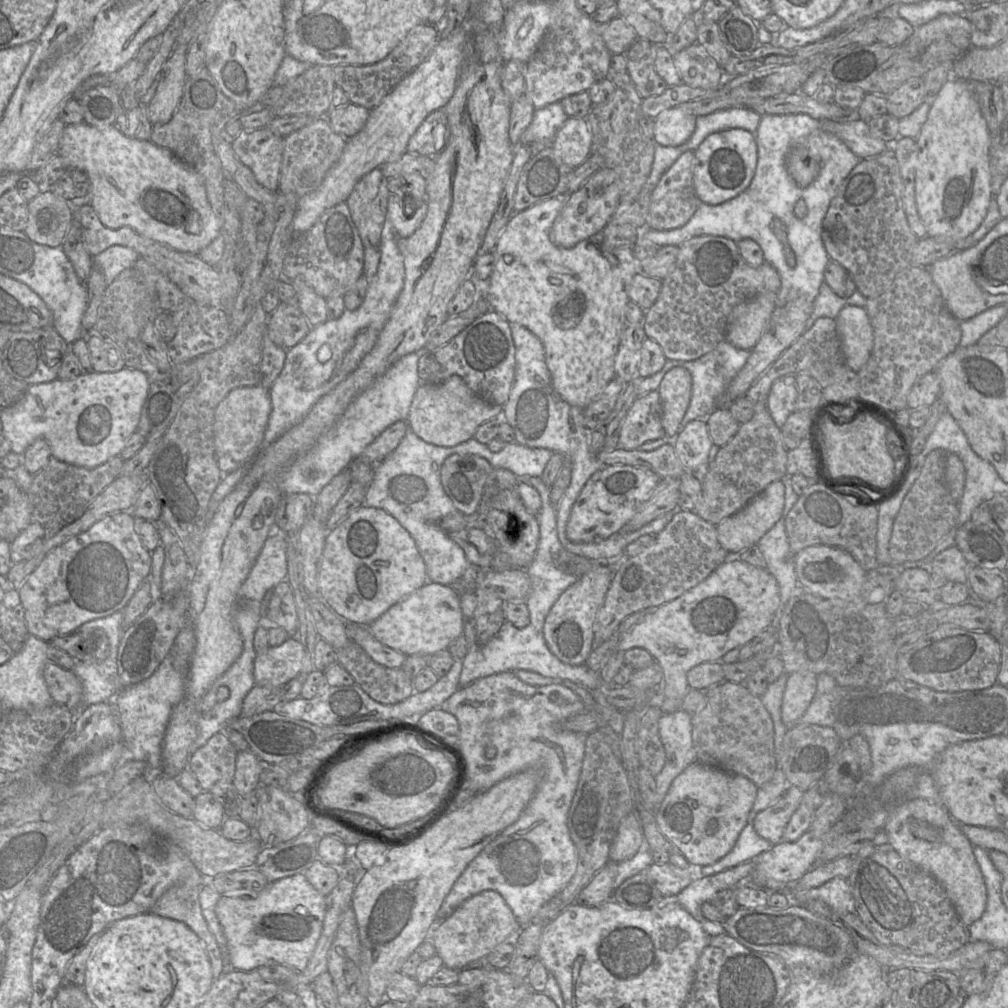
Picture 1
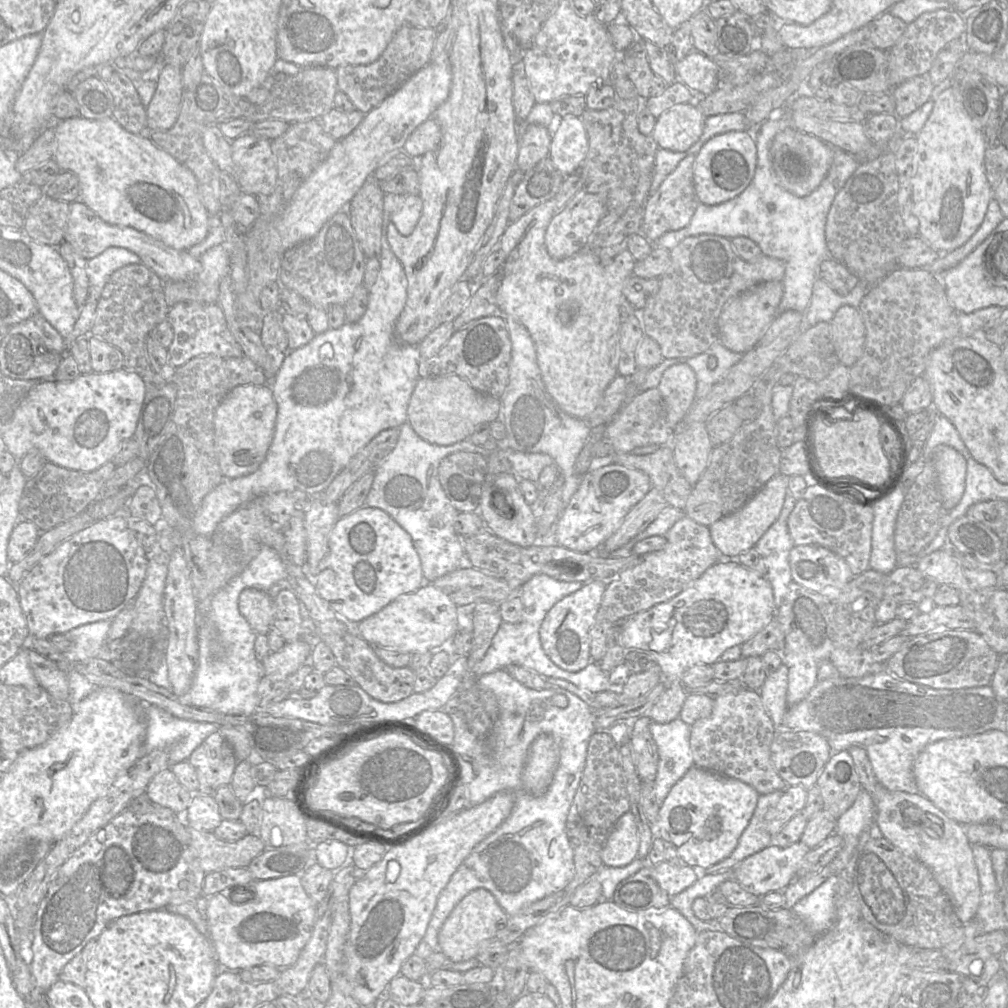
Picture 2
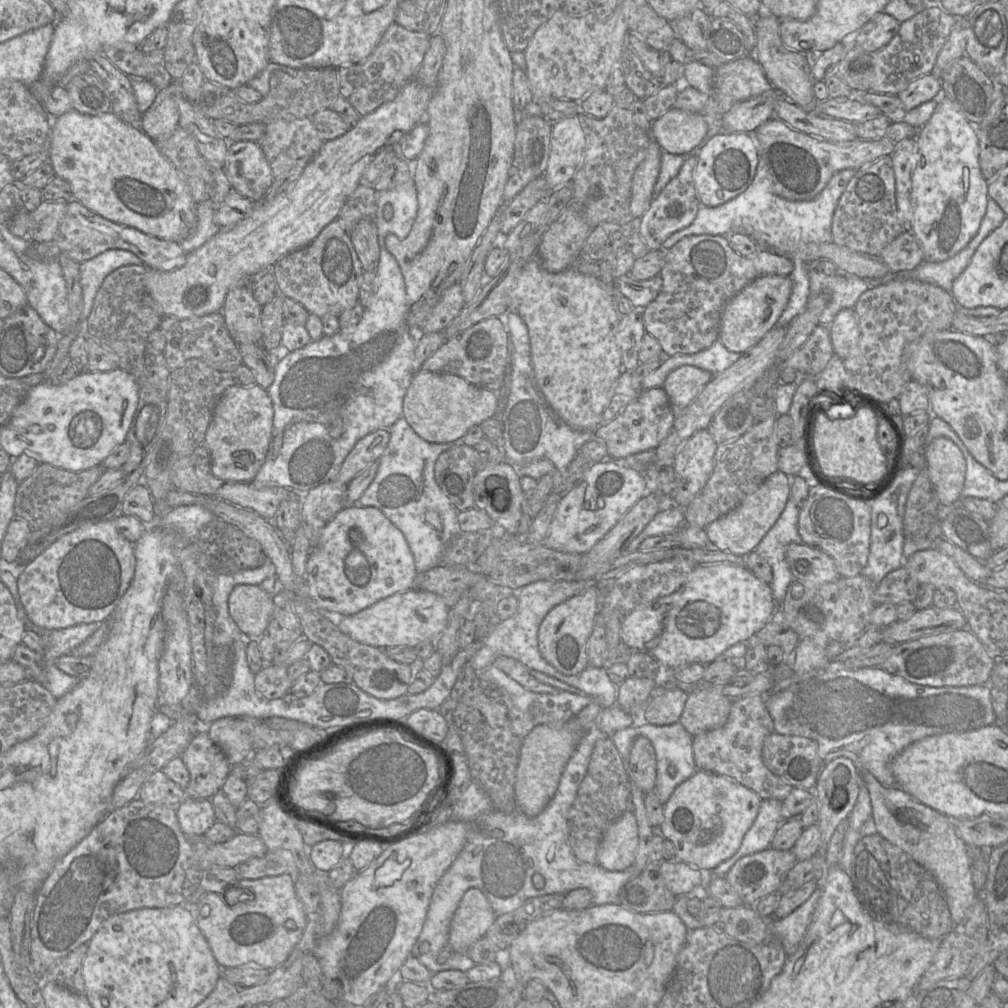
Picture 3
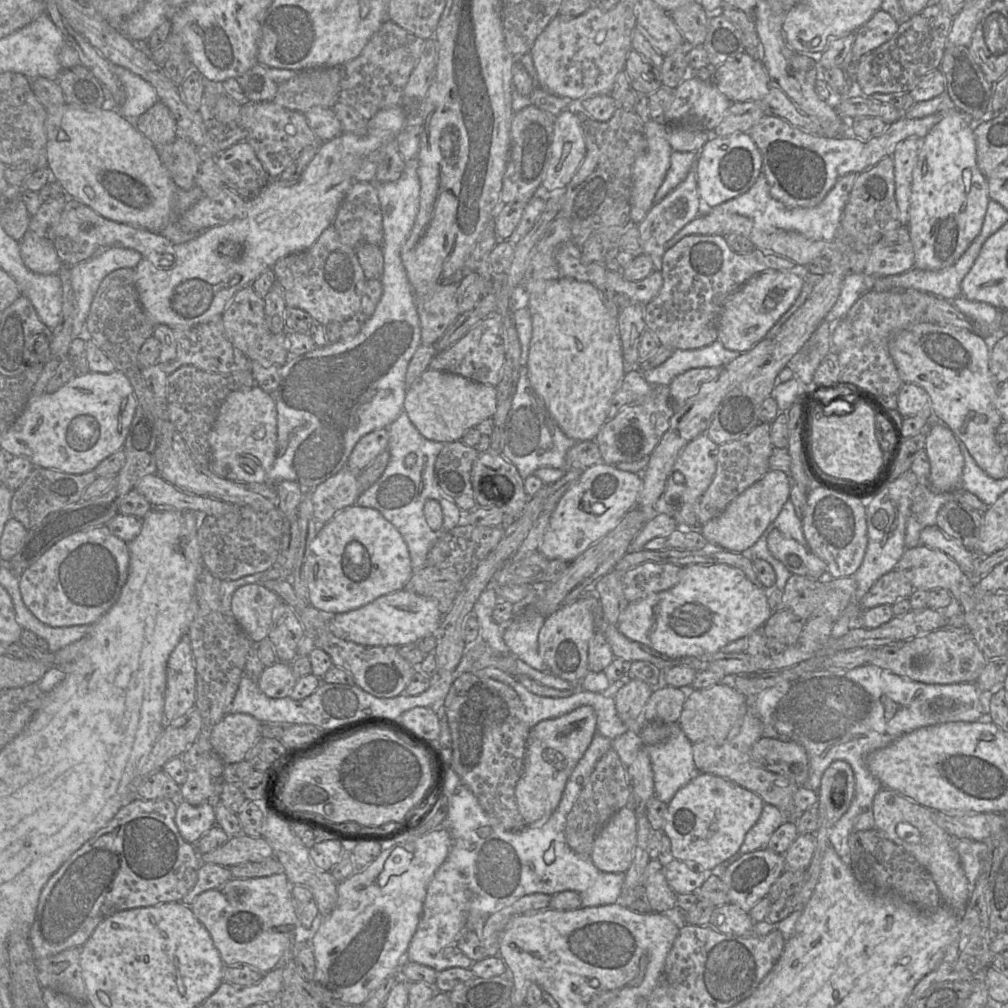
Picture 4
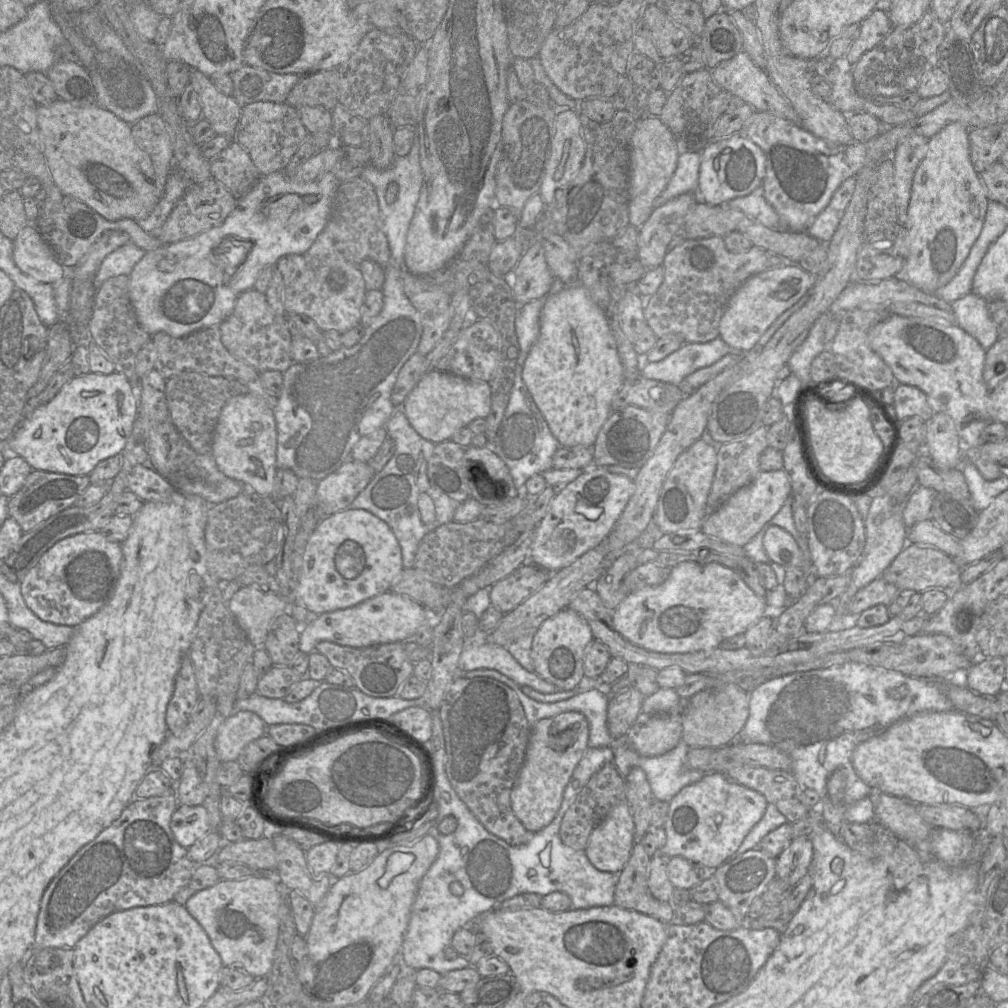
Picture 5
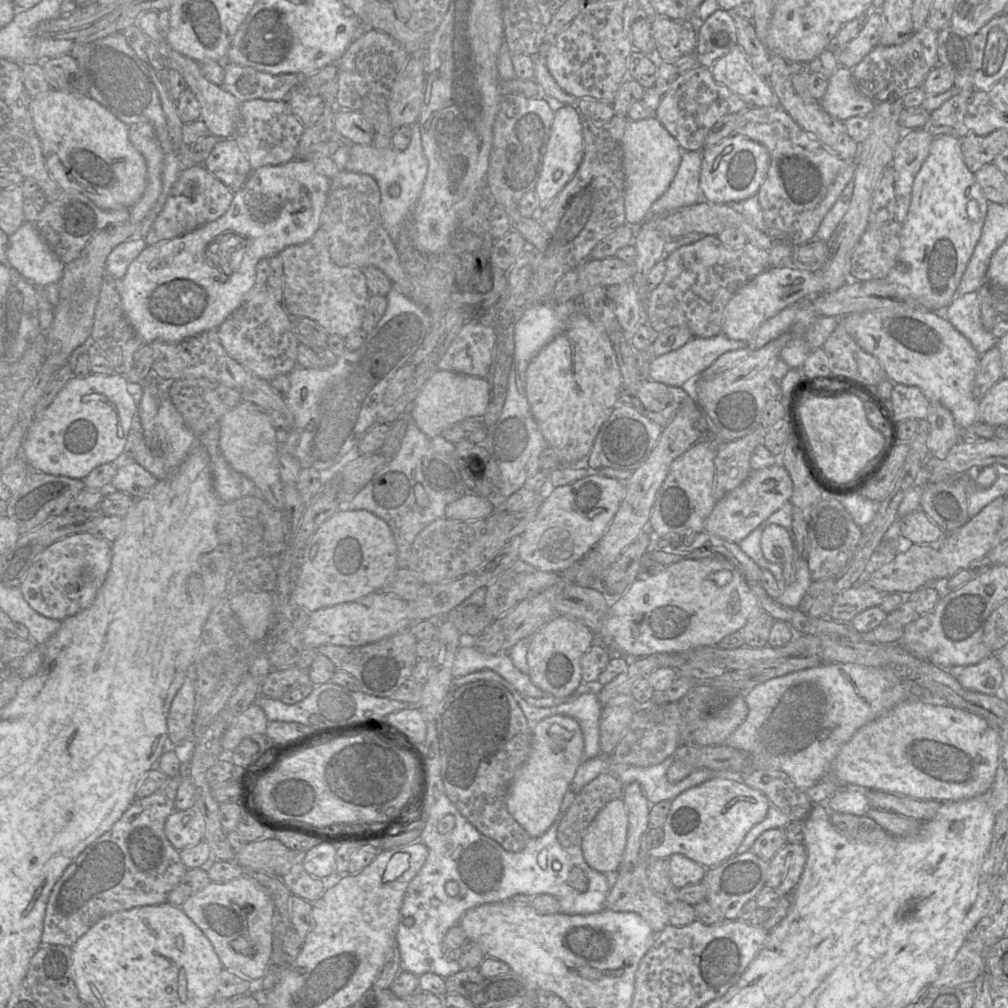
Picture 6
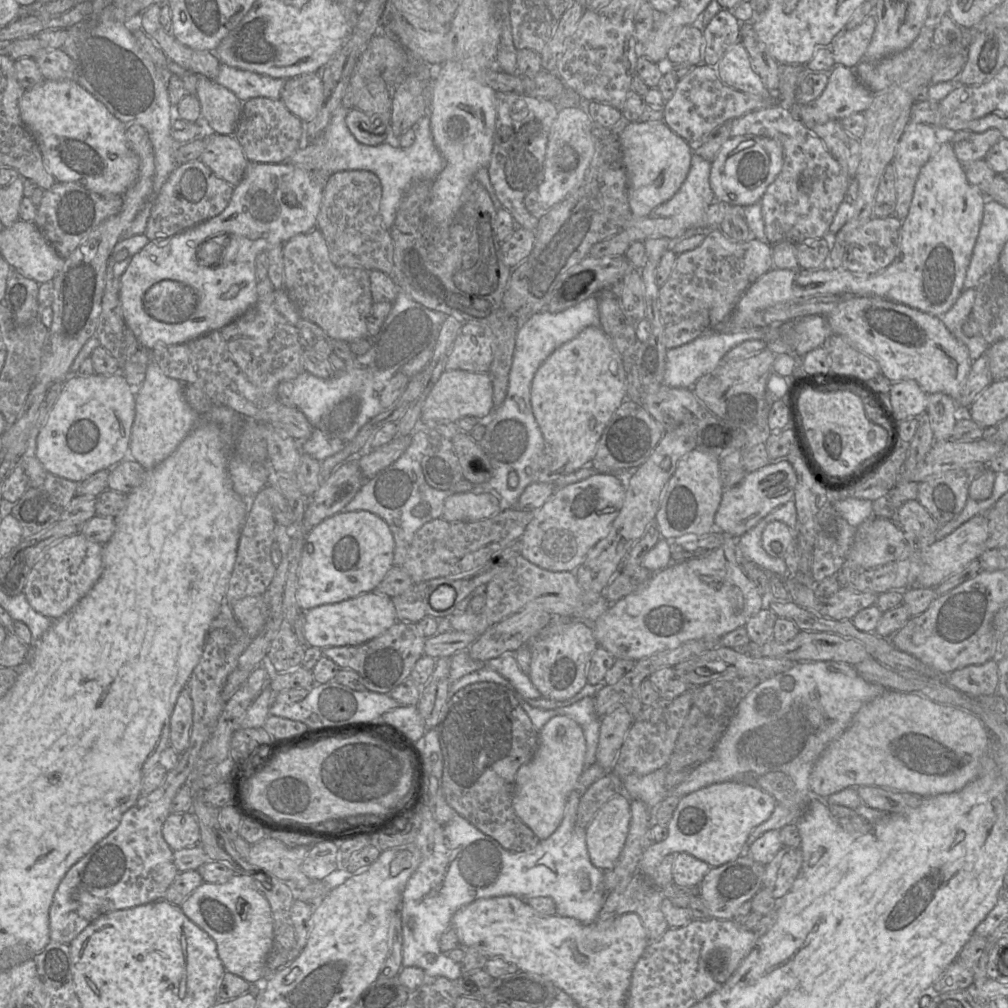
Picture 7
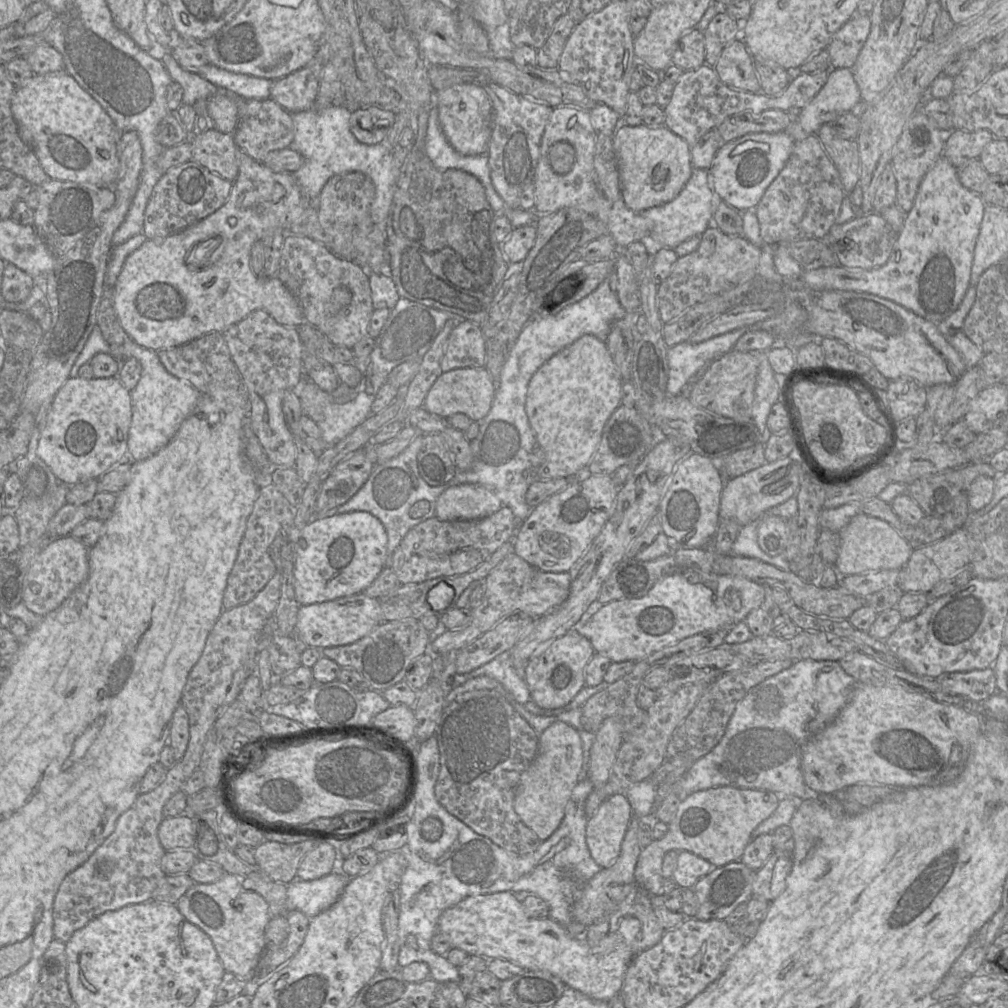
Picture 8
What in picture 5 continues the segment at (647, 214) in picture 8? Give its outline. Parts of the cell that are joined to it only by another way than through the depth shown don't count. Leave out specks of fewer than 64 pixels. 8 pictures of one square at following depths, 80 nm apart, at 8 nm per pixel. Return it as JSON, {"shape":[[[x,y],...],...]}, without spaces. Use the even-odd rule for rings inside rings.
{"shape":[[[682,149],[677,162],[676,170],[666,188],[654,200],[653,208],[660,207],[682,194],[695,192],[697,202],[700,202],[701,193],[698,190],[701,152],[692,149]]]}

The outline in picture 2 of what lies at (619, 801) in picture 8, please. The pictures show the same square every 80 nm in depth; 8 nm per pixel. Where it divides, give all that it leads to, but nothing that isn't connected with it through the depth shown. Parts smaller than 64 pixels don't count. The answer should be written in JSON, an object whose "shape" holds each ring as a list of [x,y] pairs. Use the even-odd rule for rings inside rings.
{"shape":[[[628,811],[615,823],[603,847],[604,866],[623,867],[638,857],[639,836],[634,815]]]}

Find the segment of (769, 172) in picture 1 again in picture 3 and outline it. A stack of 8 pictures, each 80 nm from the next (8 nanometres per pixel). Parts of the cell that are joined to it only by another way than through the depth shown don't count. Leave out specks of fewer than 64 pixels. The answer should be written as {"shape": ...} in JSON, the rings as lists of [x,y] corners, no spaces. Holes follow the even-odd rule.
{"shape":[[[759,158],[755,176],[746,190],[716,207],[700,205],[692,223],[669,236],[661,248],[667,251],[686,236],[704,234],[718,236],[745,234],[756,243],[759,250],[771,251],[779,256],[788,253],[789,245],[794,243],[832,242],[832,218],[835,208],[856,172],[854,169],[841,170],[831,177],[824,189],[813,199],[793,201],[774,193],[767,165],[764,159]],[[790,257],[789,259],[793,263],[793,270],[789,275],[792,288],[788,303],[776,324],[780,327],[787,327],[791,320],[804,310],[810,294],[809,264],[798,257]]]}

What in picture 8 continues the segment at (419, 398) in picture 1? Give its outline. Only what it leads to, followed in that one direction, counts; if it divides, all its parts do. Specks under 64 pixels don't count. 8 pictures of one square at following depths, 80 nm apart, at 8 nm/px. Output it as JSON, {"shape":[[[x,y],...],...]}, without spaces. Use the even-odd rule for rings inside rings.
{"shape":[[[485,367],[457,368],[444,372],[437,378],[424,400],[423,407],[445,419],[462,413],[478,422],[489,413],[495,392],[496,383]]]}

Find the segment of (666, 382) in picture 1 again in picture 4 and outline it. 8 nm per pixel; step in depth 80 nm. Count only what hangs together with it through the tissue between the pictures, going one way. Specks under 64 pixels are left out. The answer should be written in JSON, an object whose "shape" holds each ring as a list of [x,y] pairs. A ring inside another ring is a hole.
{"shape":[[[707,367],[707,368],[694,368],[687,370],[686,372],[677,375],[669,384],[669,393],[670,393],[670,398],[674,404],[674,412],[675,412],[675,407],[681,407],[690,397],[694,396],[700,389],[700,386],[708,381],[711,381],[714,379],[721,371],[721,368],[716,368],[716,367]]]}

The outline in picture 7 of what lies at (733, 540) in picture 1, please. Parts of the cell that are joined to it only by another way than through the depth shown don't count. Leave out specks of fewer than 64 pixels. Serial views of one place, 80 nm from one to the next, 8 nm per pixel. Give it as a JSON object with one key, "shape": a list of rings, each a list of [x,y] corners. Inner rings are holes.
{"shape":[[[785,458],[747,473],[738,485],[724,489],[719,508],[714,517],[715,529],[735,538],[741,537],[773,510],[792,500],[796,484],[795,470]]]}

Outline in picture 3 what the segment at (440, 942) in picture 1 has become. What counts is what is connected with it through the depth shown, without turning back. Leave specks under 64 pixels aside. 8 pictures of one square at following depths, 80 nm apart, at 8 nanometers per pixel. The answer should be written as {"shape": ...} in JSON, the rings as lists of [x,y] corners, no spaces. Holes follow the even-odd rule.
{"shape":[[[469,888],[451,920],[448,946],[454,952],[467,954],[469,947],[486,935],[495,919],[484,893],[478,888]]]}

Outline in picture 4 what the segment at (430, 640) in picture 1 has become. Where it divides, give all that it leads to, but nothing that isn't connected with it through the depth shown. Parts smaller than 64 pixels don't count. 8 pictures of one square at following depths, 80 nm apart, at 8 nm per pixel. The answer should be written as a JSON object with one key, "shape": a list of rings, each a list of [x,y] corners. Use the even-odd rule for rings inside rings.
{"shape":[[[401,589],[382,595],[360,608],[335,614],[329,622],[329,628],[338,638],[359,645],[399,647],[435,634],[443,616],[435,599]]]}

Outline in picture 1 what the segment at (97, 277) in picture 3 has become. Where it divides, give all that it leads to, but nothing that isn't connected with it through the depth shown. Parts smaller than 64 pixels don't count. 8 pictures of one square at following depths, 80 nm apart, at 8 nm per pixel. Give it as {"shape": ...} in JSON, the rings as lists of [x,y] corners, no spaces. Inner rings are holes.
{"shape":[[[115,245],[93,257],[92,262],[93,267],[103,273],[108,286],[122,271],[132,268],[139,257],[139,254],[133,249]]]}

